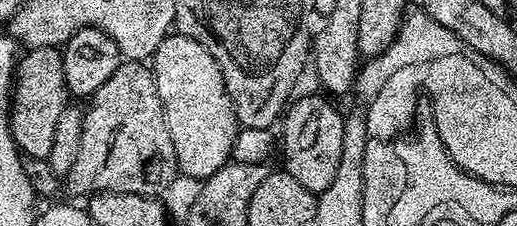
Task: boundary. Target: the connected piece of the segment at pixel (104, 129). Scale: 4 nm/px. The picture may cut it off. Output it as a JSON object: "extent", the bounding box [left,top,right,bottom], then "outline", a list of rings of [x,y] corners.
{"extent":[63,61,179,199],"outline":[[[125,61],[95,91],[88,102],[89,109],[84,110],[83,135],[79,139],[79,155],[71,163],[71,171],[64,174],[63,185],[77,197],[88,199],[94,193],[130,193],[144,197],[157,197],[179,177],[175,159],[175,143],[171,143],[171,131],[167,131],[163,103],[155,87],[152,68],[140,61]]]}

